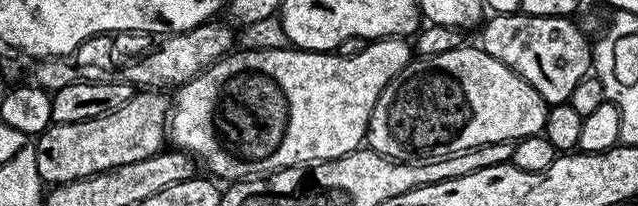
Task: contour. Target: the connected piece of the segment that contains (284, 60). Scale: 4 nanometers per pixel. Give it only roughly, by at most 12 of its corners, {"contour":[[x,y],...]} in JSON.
{"contour":[[227,53],[173,98],[168,137],[226,183],[367,140],[411,60]]}

